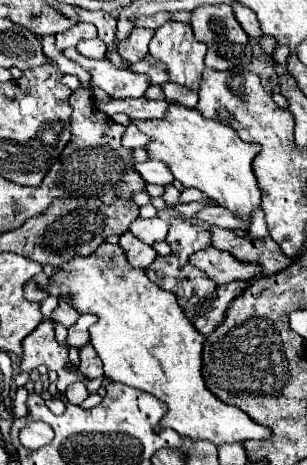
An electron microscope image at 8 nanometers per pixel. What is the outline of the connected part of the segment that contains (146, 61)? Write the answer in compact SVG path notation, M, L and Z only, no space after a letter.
M152 55L144 57L144 59L142 59L138 65L134 65L132 69L138 71L138 73L146 73L146 75L152 79L154 85L162 85L162 83L168 83L168 81L170 81L170 79L168 79L166 65L160 63L160 61L156 61L156 59L152 59Z

